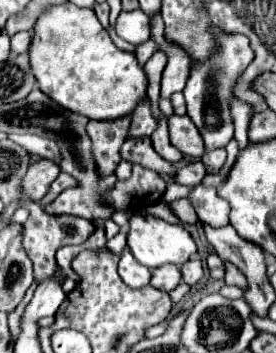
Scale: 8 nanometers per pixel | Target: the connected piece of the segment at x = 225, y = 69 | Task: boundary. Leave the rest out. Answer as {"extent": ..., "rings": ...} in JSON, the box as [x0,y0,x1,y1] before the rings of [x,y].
{"extent":[184,30,254,150],"rings":[[[210,30],[214,34],[214,52],[204,62],[190,60],[190,76],[184,88],[184,98],[188,106],[188,116],[198,126],[206,150],[226,146],[234,136],[234,122],[230,116],[230,102],[234,100],[234,86],[242,76],[242,70],[254,60],[254,50],[250,48],[250,40],[242,34],[226,34],[224,30]]]}

